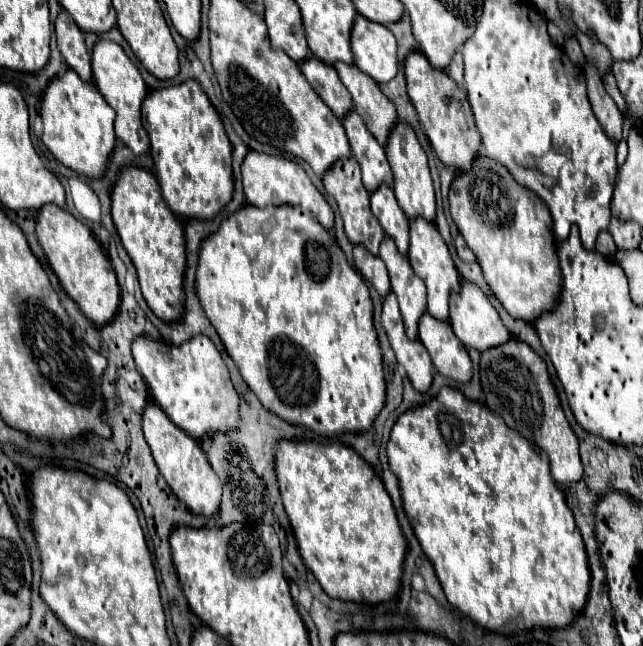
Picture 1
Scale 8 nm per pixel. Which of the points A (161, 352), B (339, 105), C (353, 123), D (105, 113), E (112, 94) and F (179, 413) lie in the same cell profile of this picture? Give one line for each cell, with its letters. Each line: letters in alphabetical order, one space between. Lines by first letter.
A F
B
C
D
E

